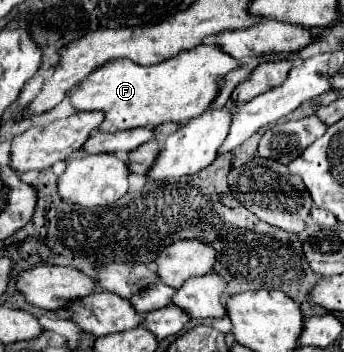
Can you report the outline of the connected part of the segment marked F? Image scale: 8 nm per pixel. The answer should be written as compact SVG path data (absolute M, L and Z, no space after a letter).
M201 43L149 67L129 59L117 59L105 63L83 79L69 99L79 111L105 111L105 121L99 129L107 133L133 127L157 127L167 121L183 123L211 107L213 99L219 95L221 79L227 71L237 69L237 65L239 61L233 61L233 57L221 51L215 43Z

